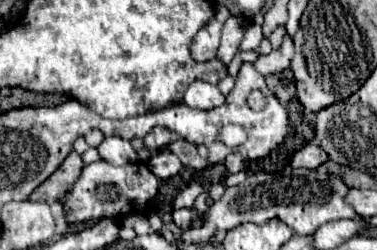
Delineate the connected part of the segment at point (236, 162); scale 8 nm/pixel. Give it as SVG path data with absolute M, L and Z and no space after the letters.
M230 153L228 157L226 157L226 161L224 161L224 165L226 165L226 169L228 169L228 173L238 173L238 171L242 171L244 169L244 157L240 155L240 153Z

